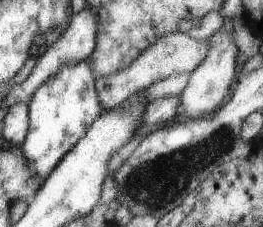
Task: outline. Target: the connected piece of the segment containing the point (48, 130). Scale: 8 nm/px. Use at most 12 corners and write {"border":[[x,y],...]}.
{"border":[[91,58],[30,101],[23,155],[44,184],[103,111]]}

